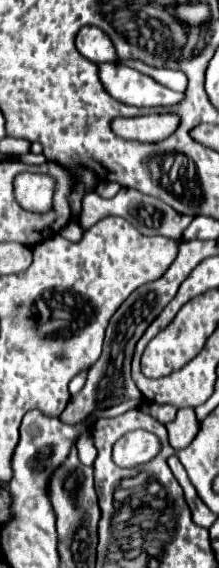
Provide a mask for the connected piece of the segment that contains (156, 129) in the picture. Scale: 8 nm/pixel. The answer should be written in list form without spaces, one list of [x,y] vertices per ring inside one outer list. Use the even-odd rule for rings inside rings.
[[[149,114],[137,118],[115,118],[111,128],[123,140],[137,142],[157,142],[175,132],[179,124],[179,116],[175,114]]]

